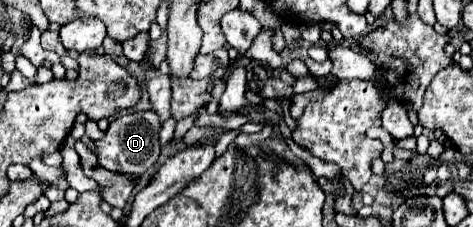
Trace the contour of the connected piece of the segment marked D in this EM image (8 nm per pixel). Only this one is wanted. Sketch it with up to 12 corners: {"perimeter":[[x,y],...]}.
{"perimeter":[[153,110],[113,120],[95,140],[99,164],[145,174],[159,158]]}

